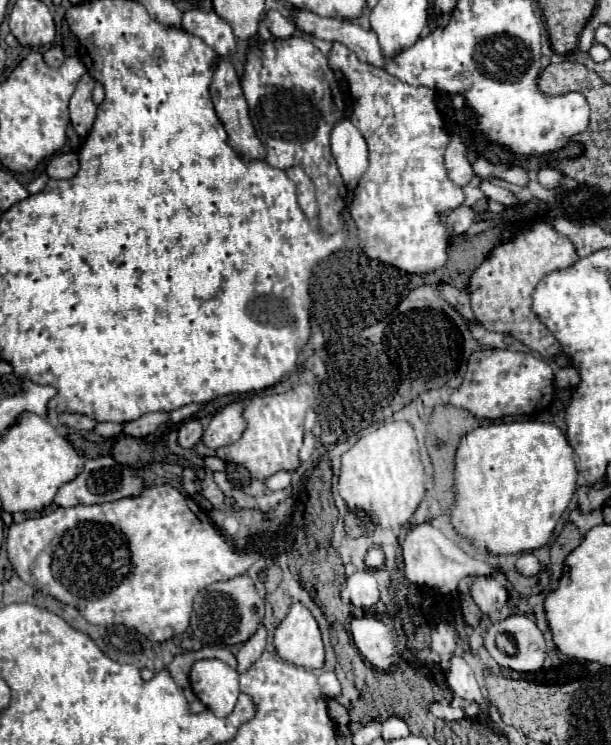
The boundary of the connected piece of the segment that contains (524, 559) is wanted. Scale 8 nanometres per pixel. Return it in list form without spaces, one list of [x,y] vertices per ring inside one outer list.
[[[522,553],[516,561],[516,569],[522,573],[522,575],[536,575],[540,571],[540,561],[532,555],[532,553]]]

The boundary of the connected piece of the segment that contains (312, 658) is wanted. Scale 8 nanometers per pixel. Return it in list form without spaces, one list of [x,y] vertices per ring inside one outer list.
[[[294,603],[278,625],[274,649],[284,661],[306,669],[320,669],[324,665],[324,645],[318,623],[302,603]]]

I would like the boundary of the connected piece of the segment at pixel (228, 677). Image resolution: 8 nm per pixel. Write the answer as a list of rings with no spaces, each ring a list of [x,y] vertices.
[[[218,659],[196,661],[190,669],[190,685],[196,697],[216,717],[230,715],[240,695],[236,669]]]

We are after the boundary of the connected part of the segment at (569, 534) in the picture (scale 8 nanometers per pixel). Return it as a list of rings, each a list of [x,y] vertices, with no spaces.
[[[566,523],[564,531],[558,535],[556,543],[552,545],[550,549],[550,569],[552,569],[552,579],[558,581],[562,577],[562,571],[564,571],[564,559],[580,545],[580,535],[578,535],[578,529],[576,525],[572,523]]]

